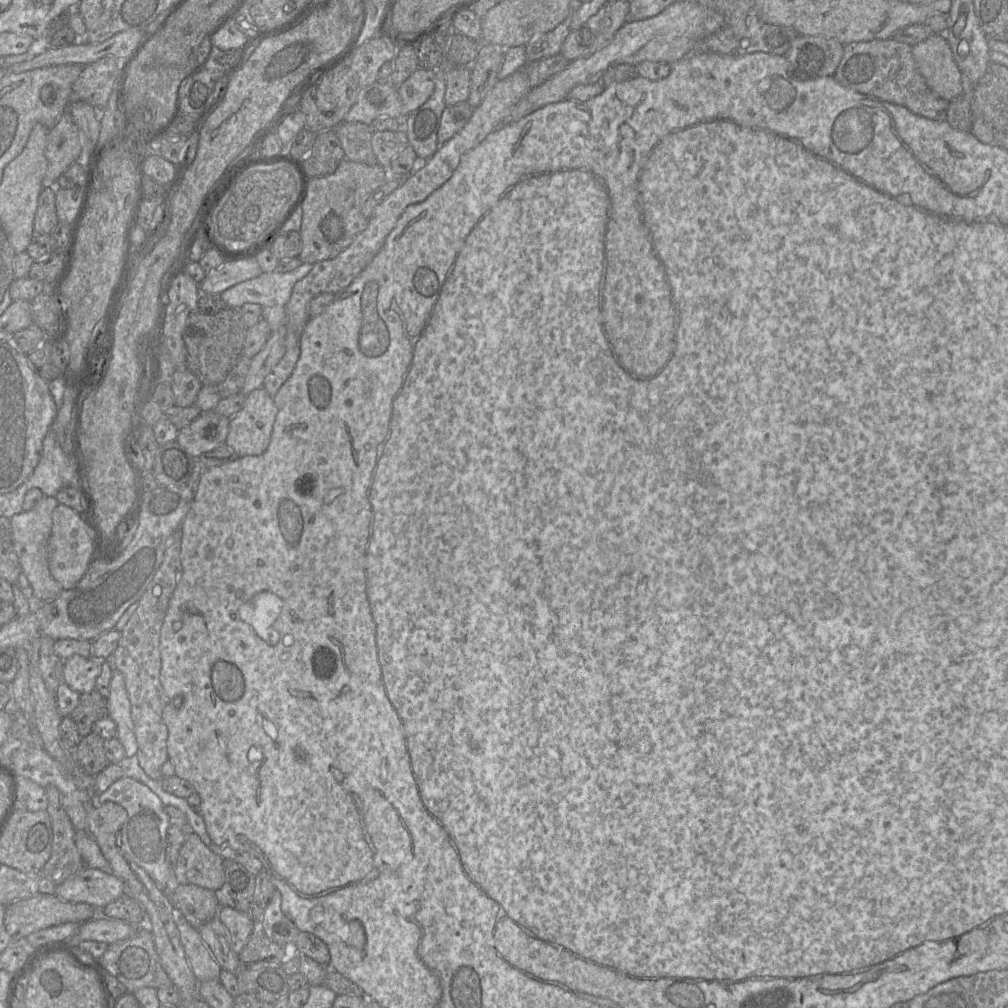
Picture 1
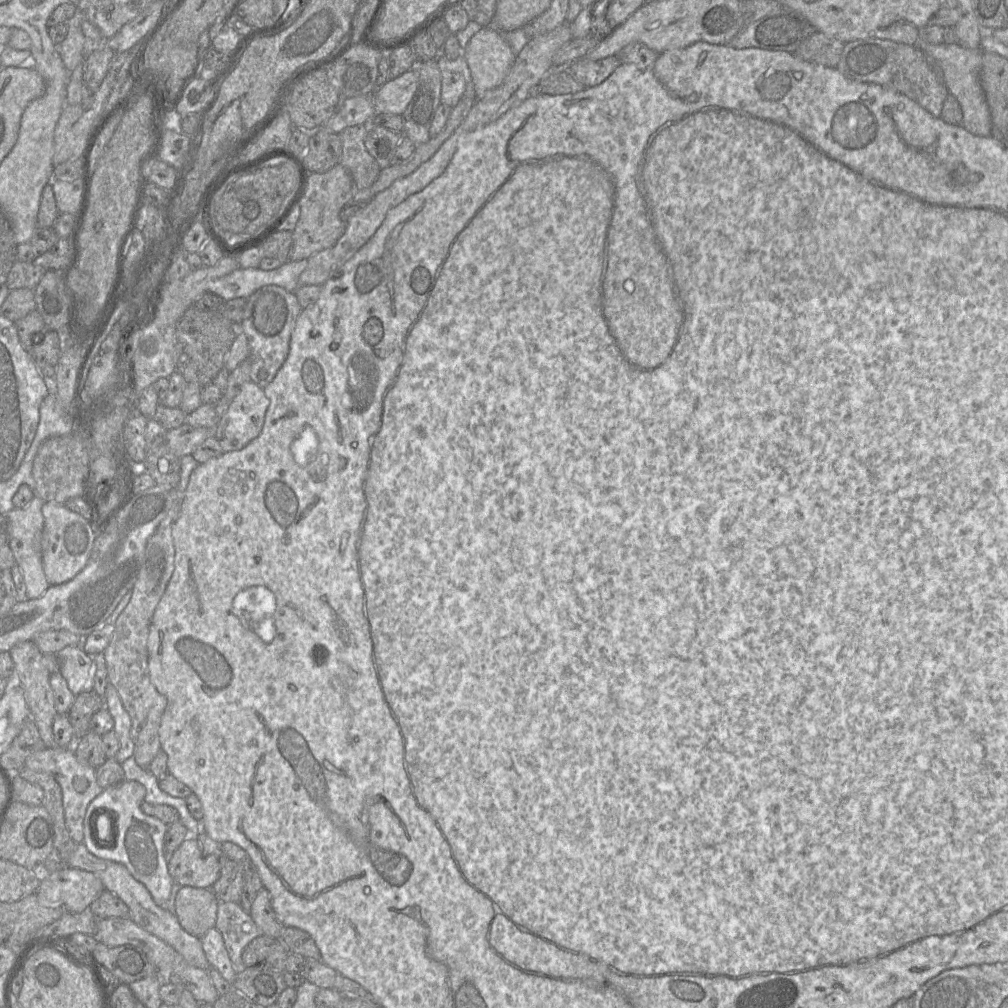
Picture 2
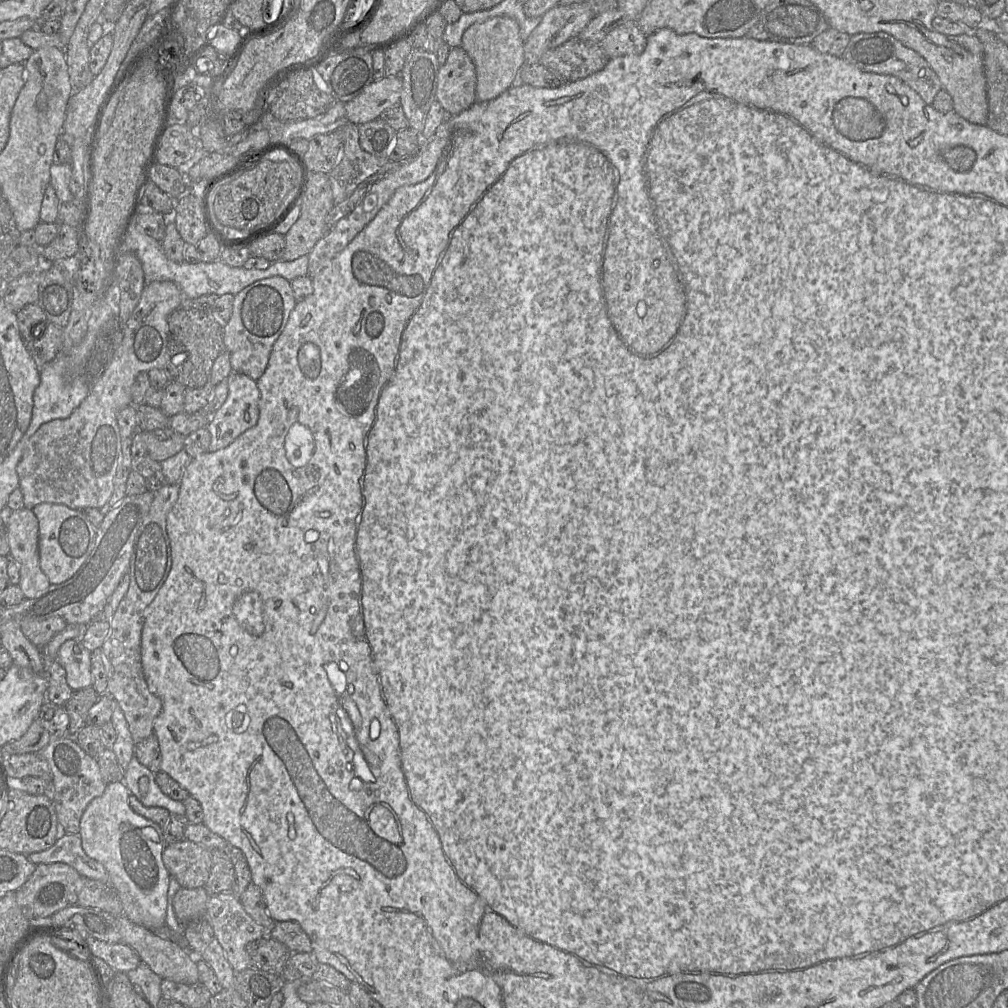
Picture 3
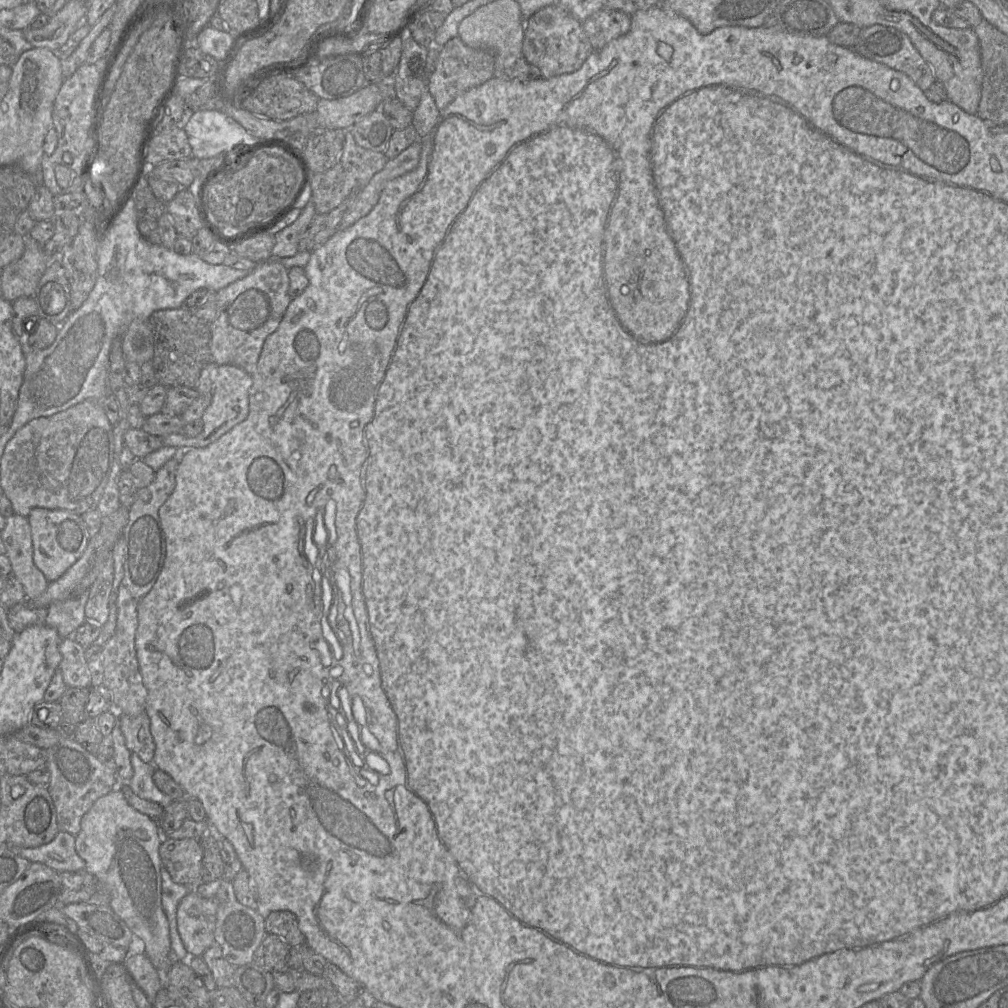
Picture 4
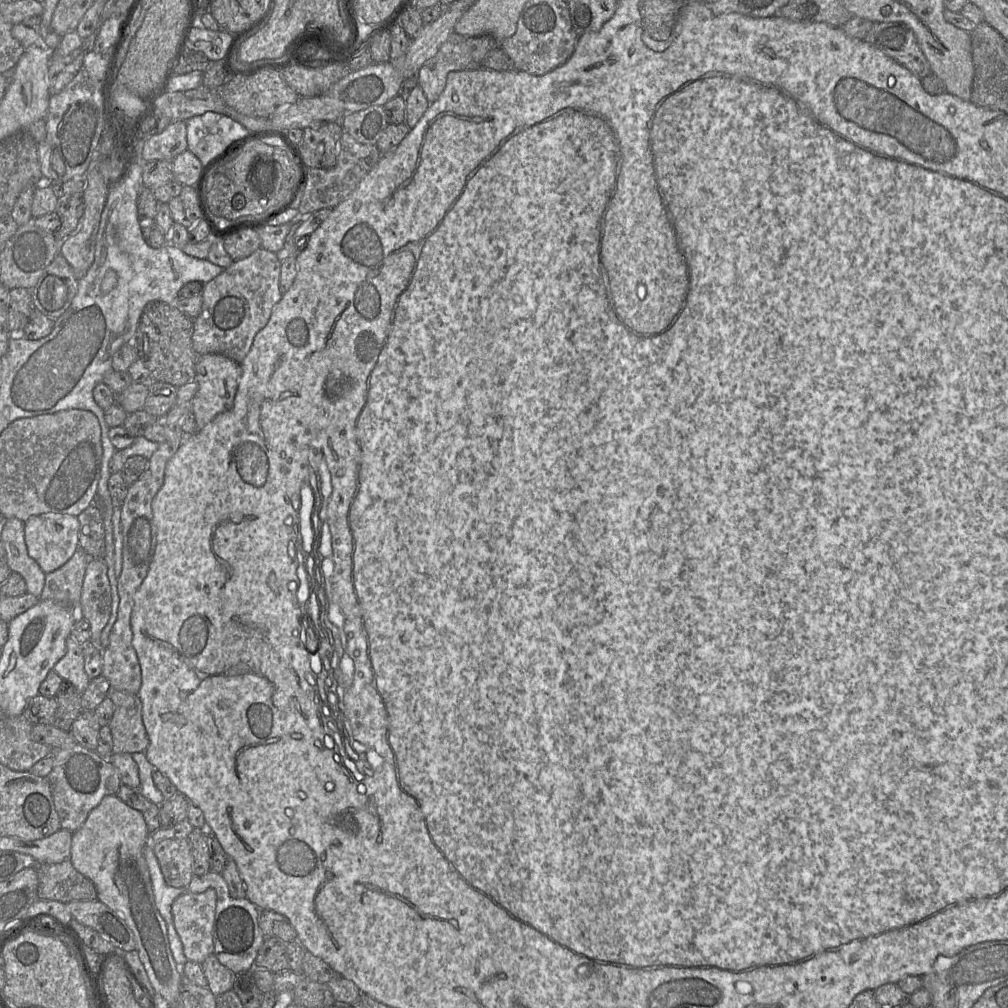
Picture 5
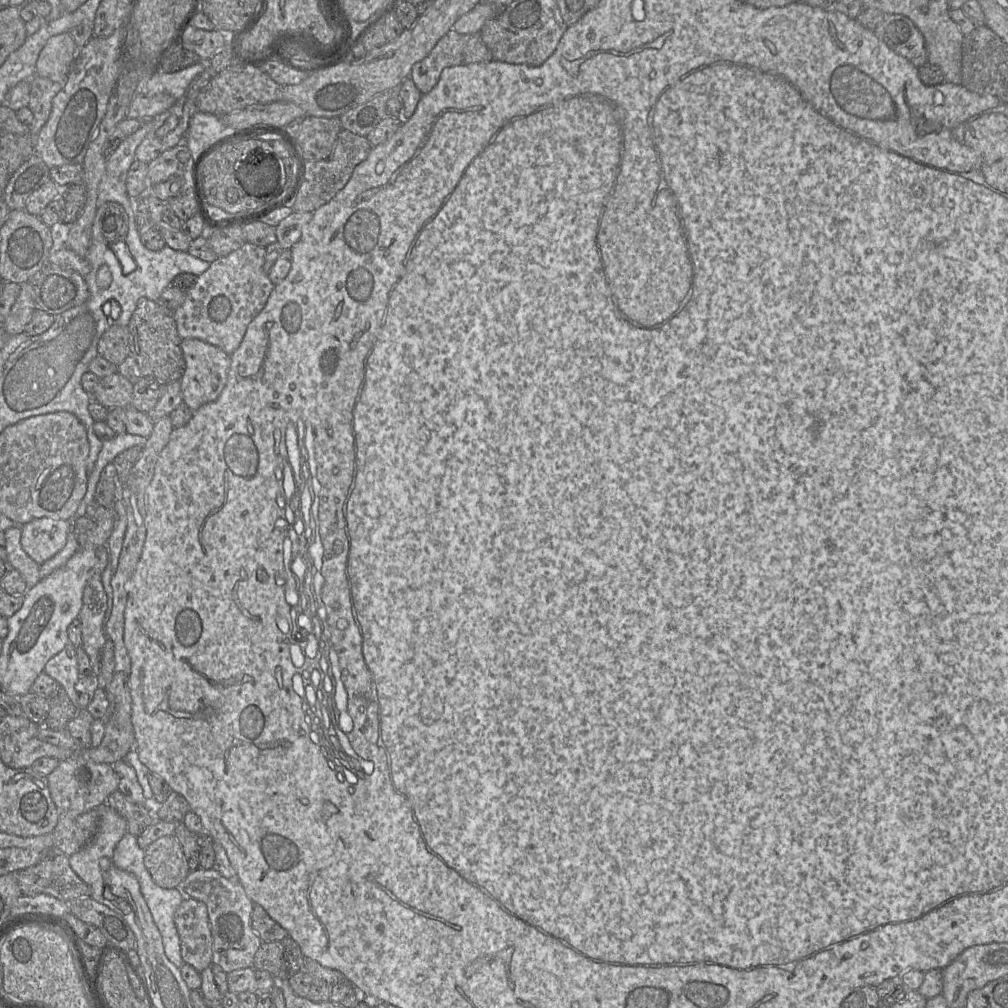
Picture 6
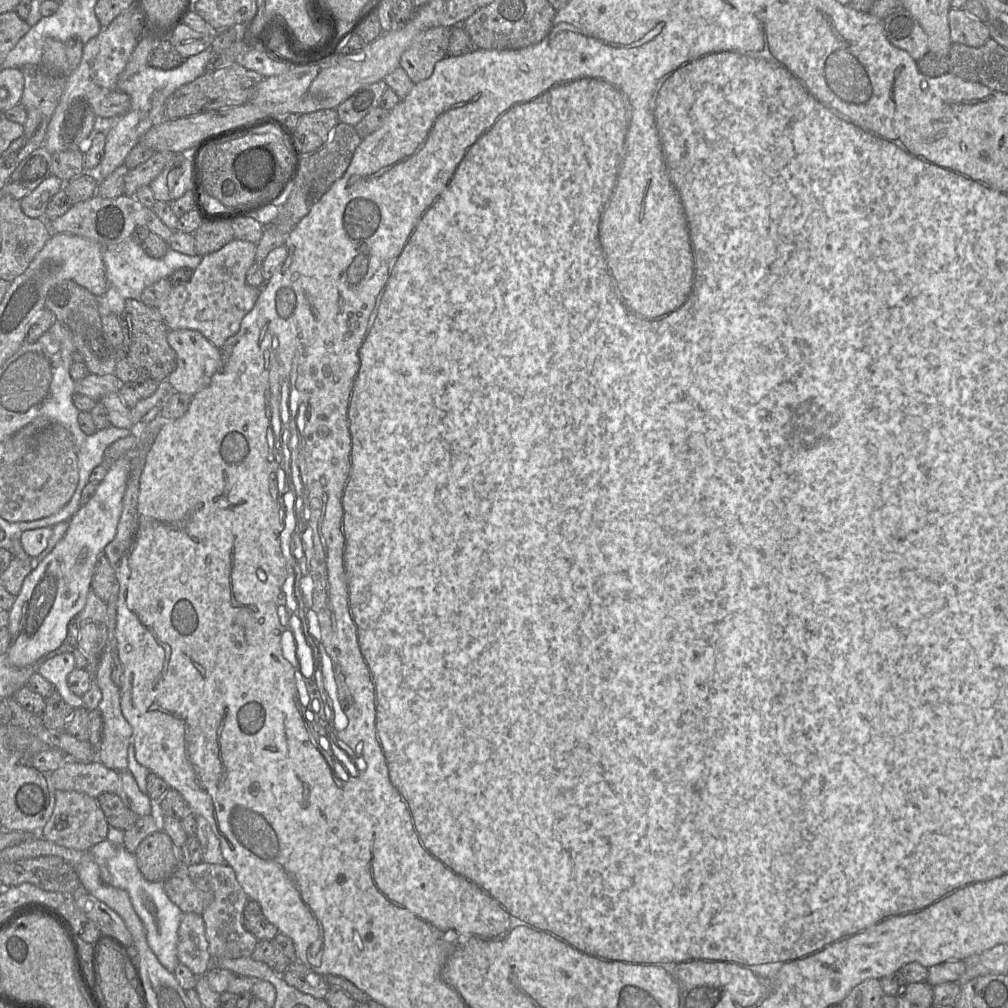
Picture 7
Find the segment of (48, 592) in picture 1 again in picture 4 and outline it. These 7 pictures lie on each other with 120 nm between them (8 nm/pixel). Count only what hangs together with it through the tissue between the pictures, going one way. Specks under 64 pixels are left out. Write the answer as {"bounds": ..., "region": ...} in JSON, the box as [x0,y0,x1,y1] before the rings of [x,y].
{"bounds":[1,514,49,600],"region":[[[18,514],[7,517],[1,538],[11,562],[12,575],[22,584],[26,600],[36,599],[47,589],[49,582],[34,564],[31,527],[27,517]]]}

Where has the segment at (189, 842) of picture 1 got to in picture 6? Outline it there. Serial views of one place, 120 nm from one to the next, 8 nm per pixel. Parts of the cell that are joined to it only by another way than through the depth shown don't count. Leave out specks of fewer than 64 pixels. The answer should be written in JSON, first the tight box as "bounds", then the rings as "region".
{"bounds":[144,836,190,889],"region":[[[162,836],[144,852],[144,865],[155,884],[165,889],[180,888],[190,869],[176,837]]]}

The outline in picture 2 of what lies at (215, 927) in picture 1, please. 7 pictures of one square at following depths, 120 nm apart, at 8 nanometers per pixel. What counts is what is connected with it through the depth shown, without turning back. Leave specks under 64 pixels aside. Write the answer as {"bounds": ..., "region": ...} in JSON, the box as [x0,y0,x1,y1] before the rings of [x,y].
{"bounds":[201,927,237,984],"region":[[[213,927],[201,937],[201,941],[209,966],[214,967],[227,982],[232,984],[237,969],[228,956],[221,933]]]}

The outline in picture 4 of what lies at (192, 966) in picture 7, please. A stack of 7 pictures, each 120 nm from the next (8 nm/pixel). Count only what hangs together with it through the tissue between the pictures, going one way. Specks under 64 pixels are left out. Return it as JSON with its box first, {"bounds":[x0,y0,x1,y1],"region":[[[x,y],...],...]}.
{"bounds":[176,891,217,957],"region":[[[190,891],[179,902],[176,912],[177,930],[189,957],[201,957],[214,944],[217,909],[217,899],[203,898],[195,891]]]}

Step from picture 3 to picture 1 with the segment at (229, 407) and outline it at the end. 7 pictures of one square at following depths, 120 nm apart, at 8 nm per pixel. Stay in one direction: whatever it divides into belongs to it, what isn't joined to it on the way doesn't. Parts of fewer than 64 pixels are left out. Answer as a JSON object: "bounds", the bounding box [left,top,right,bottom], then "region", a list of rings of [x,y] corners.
{"bounds":[226,387,277,456],"region":[[[264,387],[246,396],[243,408],[230,417],[226,445],[236,456],[263,454],[270,443],[277,416],[274,399]]]}

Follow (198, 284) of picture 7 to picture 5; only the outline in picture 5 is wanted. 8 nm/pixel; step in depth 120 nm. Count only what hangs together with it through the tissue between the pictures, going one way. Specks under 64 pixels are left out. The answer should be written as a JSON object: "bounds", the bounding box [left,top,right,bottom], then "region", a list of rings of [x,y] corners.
{"bounds":[193,248,281,363],"region":[[[259,248],[248,257],[235,260],[222,273],[204,284],[201,313],[193,320],[193,348],[198,355],[217,353],[241,363],[254,337],[266,326],[274,306],[281,300],[281,260],[277,254]]]}

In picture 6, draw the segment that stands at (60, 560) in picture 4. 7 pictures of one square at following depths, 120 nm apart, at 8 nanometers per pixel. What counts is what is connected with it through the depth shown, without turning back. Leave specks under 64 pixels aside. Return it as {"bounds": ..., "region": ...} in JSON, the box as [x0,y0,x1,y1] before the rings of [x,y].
{"bounds":[21,519,71,565],"region":[[[34,519],[21,526],[21,545],[27,555],[41,565],[63,549],[71,530],[69,520]]]}

